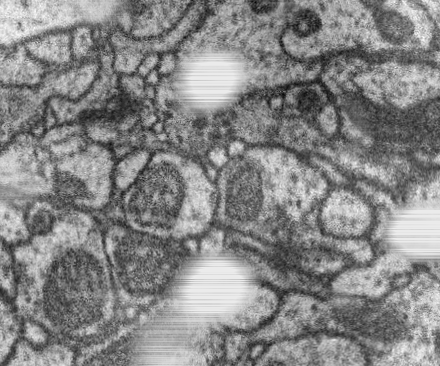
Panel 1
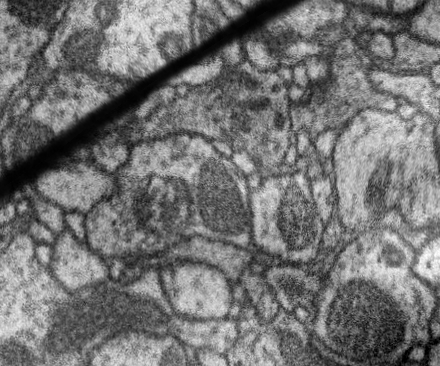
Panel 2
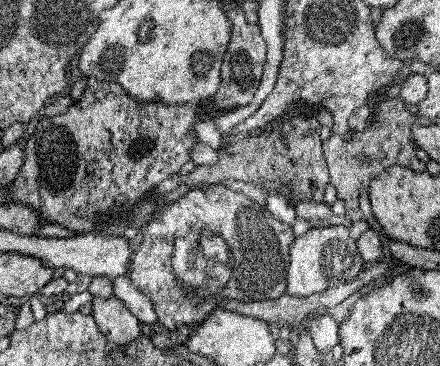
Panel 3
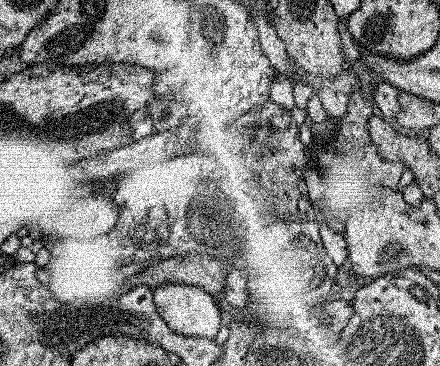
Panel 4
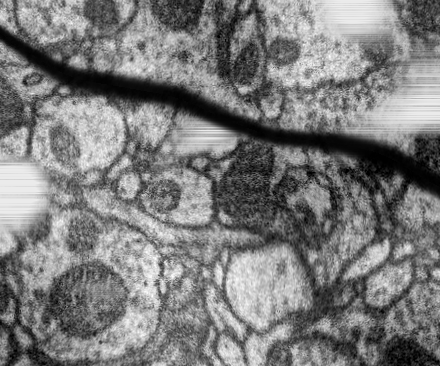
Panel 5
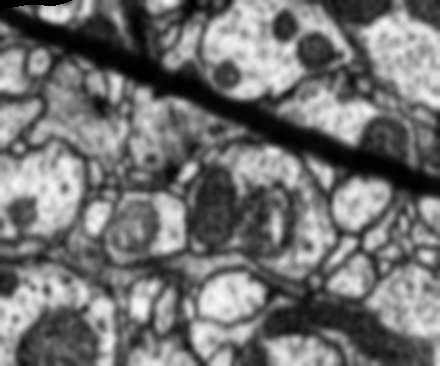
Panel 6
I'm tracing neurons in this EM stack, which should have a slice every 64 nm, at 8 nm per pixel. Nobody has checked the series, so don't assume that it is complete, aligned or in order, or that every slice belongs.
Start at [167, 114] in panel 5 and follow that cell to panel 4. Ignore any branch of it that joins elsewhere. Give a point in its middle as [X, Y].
[353, 154]

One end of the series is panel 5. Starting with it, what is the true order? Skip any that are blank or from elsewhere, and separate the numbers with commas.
5, 3, 6, 2, 4, 1

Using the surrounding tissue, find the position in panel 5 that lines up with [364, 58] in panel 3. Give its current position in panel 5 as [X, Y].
[137, 37]

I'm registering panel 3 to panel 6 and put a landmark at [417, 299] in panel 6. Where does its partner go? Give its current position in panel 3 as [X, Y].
[59, 343]

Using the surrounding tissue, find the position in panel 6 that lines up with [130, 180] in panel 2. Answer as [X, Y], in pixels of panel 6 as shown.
[298, 198]

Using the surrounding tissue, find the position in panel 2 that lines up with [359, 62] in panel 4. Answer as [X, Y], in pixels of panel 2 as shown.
[347, 12]

